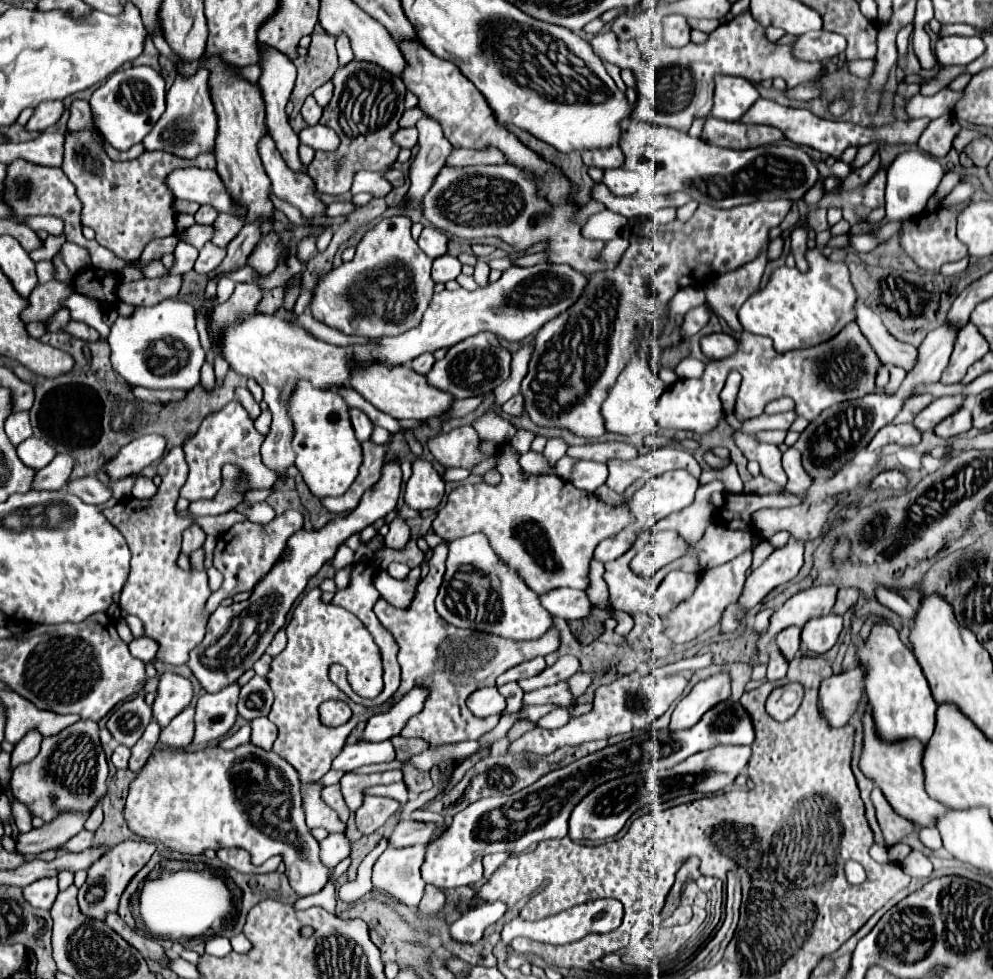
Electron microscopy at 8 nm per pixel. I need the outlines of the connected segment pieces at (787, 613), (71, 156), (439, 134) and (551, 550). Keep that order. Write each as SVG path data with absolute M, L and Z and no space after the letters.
M813 585L793 595L783 607L779 607L773 613L767 633L759 639L759 651L765 653L767 643L785 627L791 627L791 625L803 627L809 619L831 613L837 599L837 591L839 589L835 585Z
M97 129L67 131L63 173L77 187L77 195L83 203L81 221L95 231L95 241L121 259L137 259L145 245L155 237L169 237L175 233L175 213L171 209L173 195L163 185L163 179L175 167L203 167L215 169L213 153L203 153L197 161L181 161L169 153L145 151L137 161L113 161L105 147L105 137Z
M423 117L417 123L417 131L419 131L419 151L411 159L409 167L411 185L409 191L405 193L405 201L411 205L421 203L423 195L429 191L437 173L441 171L441 167L445 165L445 161L453 151L453 145L445 139L441 125L437 125L437 121L433 121L431 117Z
M461 425L449 433L431 437L429 451L447 468L471 470L485 459L495 459L495 469L499 469L503 481L497 485L465 483L453 489L433 519L433 531L445 541L471 535L471 531L485 533L497 557L537 595L555 587L585 589L593 547L633 523L629 501L609 505L557 475L527 475L519 465L519 453L509 443L499 445L493 455L485 455L481 451L481 439L469 427Z

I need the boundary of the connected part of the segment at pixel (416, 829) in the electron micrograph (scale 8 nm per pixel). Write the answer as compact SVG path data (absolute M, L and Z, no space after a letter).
M405 819L399 821L399 825L395 825L395 829L389 835L389 841L395 847L409 847L409 845L427 845L429 839L433 837L433 833L437 831L437 825L427 821L413 821L413 819Z

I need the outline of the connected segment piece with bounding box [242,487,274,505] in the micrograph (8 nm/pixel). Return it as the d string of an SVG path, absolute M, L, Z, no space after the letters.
M274 488L269 489L253 489L246 492L244 496L243 504L251 505L254 502L261 502L266 500L266 498L271 495L274 491Z

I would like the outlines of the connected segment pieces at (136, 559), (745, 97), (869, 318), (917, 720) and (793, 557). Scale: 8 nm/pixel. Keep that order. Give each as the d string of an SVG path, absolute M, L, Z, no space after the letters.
M173 447L167 453L167 467L163 467L161 473L161 485L157 487L157 493L149 499L137 499L131 497L129 501L117 503L111 509L105 509L105 517L121 529L121 533L127 539L127 545L131 549L131 573L127 577L127 583L121 591L121 609L129 615L135 615L141 619L145 637L157 641L159 651L157 659L171 665L183 665L189 661L189 653L201 643L205 633L205 621L203 617L203 605L211 593L207 583L205 571L183 571L177 567L177 557L181 553L181 535L183 531L195 523L197 517L205 515L219 515L235 509L243 493L235 491L235 483L241 477L241 471L235 465L223 467L225 477L225 489L209 501L193 501L189 505L189 515L183 517L175 511L175 503L179 499L179 489L187 479L187 463L185 453L181 447Z
M717 77L713 117L739 121L759 99L759 91L743 77Z
M855 301L855 323L859 325L861 333L869 339L873 349L877 349L877 355L881 357L881 361L885 361L885 365L901 365L907 371L913 369L917 349L893 337L881 321L881 317L863 301Z
M877 623L863 645L857 651L859 663L867 667L865 693L871 707L871 715L875 721L877 737L885 743L895 743L903 739L919 739L923 745L933 735L935 729L935 711L937 703L931 697L927 679L915 655L907 649L907 645L899 639L895 627L887 623Z
M793 535L787 541L787 545L783 545L781 549L775 549L763 561L763 565L753 569L751 575L747 577L741 601L745 601L745 605L749 607L755 607L757 603L763 601L763 597L771 589L791 581L803 567L803 547L805 547L805 541Z

